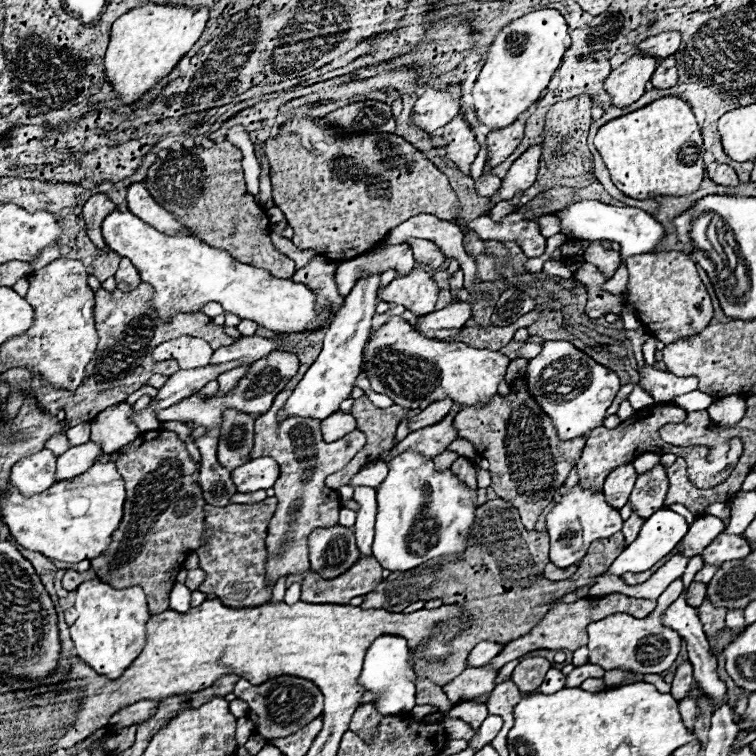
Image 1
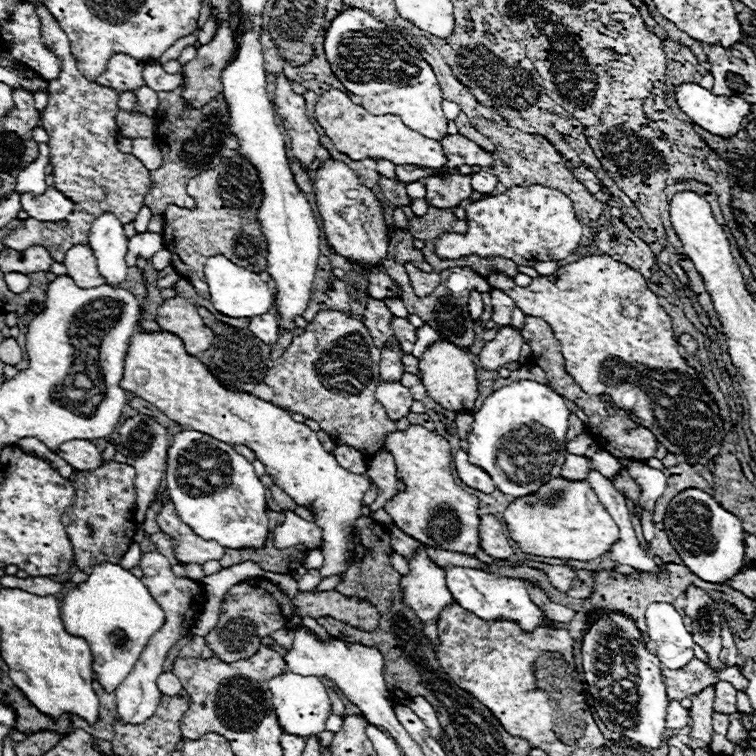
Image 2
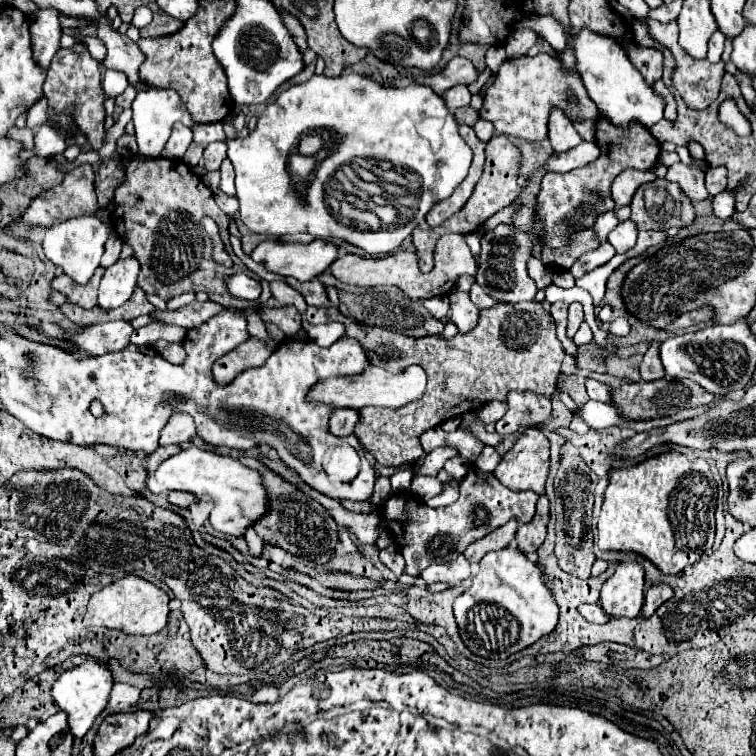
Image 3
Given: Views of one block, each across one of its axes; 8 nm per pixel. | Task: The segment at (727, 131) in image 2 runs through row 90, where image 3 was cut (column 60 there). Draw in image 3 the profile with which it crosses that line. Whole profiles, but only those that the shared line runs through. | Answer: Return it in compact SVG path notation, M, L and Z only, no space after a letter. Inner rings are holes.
M86 660L84 664L64 672L56 680L56 684L52 684L50 696L52 696L52 702L62 712L66 712L66 716L68 716L68 730L74 732L72 736L82 738L90 730L90 726L98 718L98 714L104 710L110 690L112 690L112 674L110 674L110 670L104 664L96 662L96 660Z

